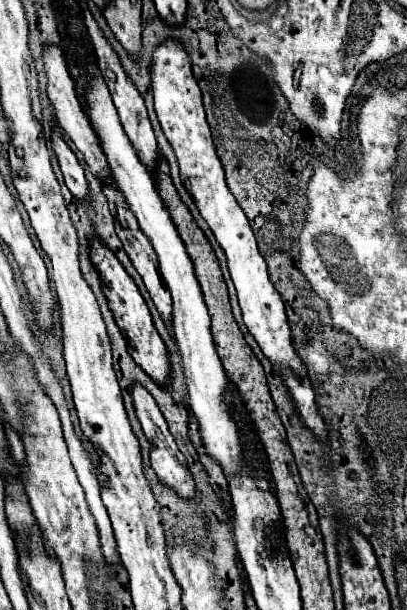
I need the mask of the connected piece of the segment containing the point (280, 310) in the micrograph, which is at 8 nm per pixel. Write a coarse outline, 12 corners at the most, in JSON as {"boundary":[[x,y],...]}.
{"boundary":[[164,42],[154,108],[228,258],[244,324],[316,440],[326,422],[284,302],[226,186],[190,58]]}

